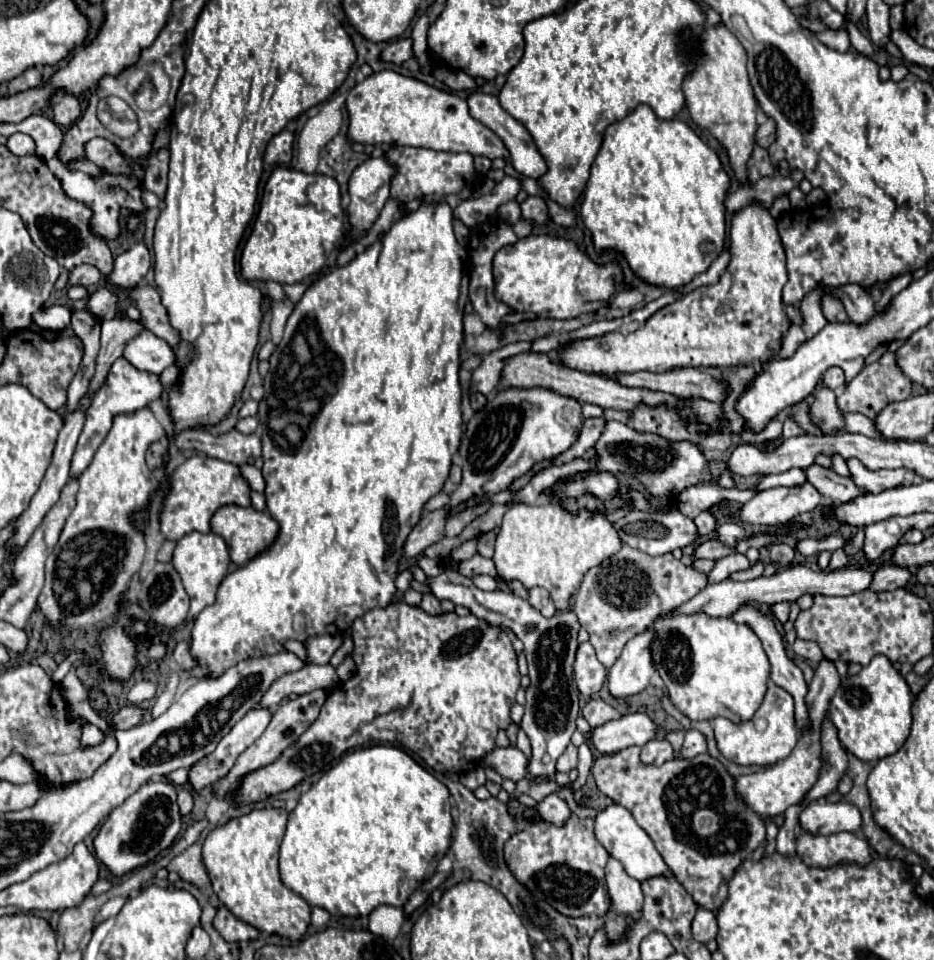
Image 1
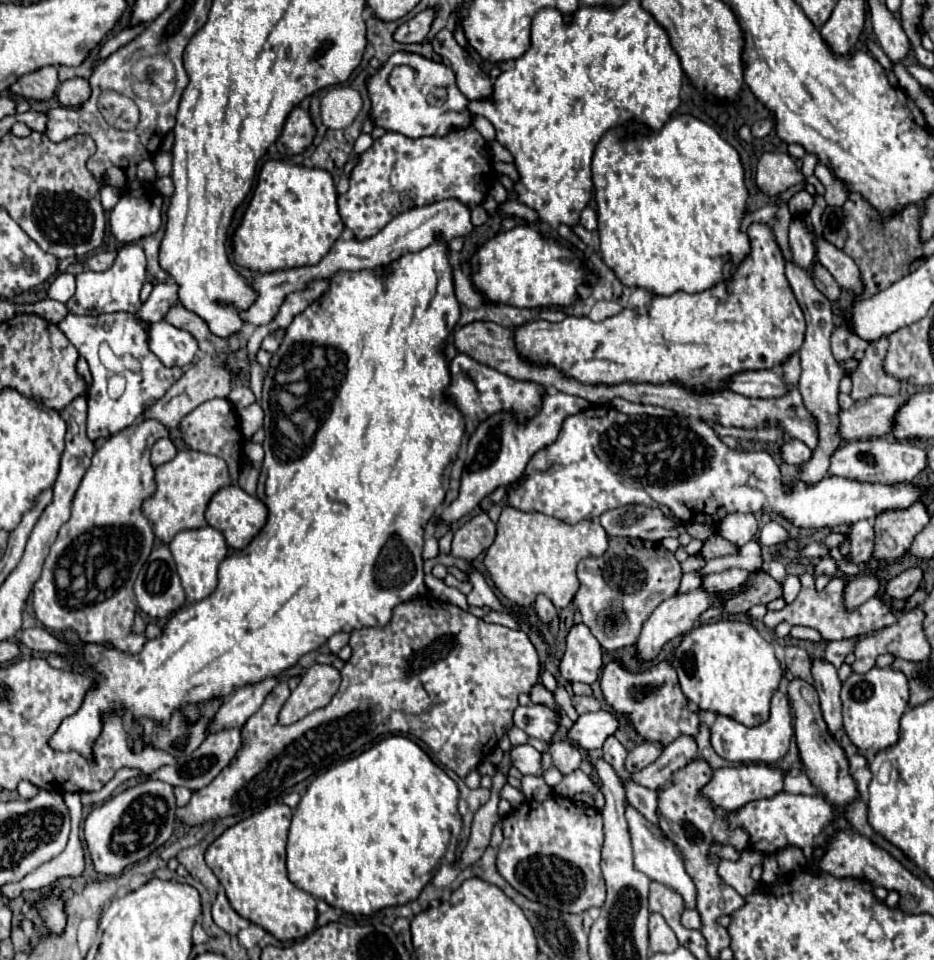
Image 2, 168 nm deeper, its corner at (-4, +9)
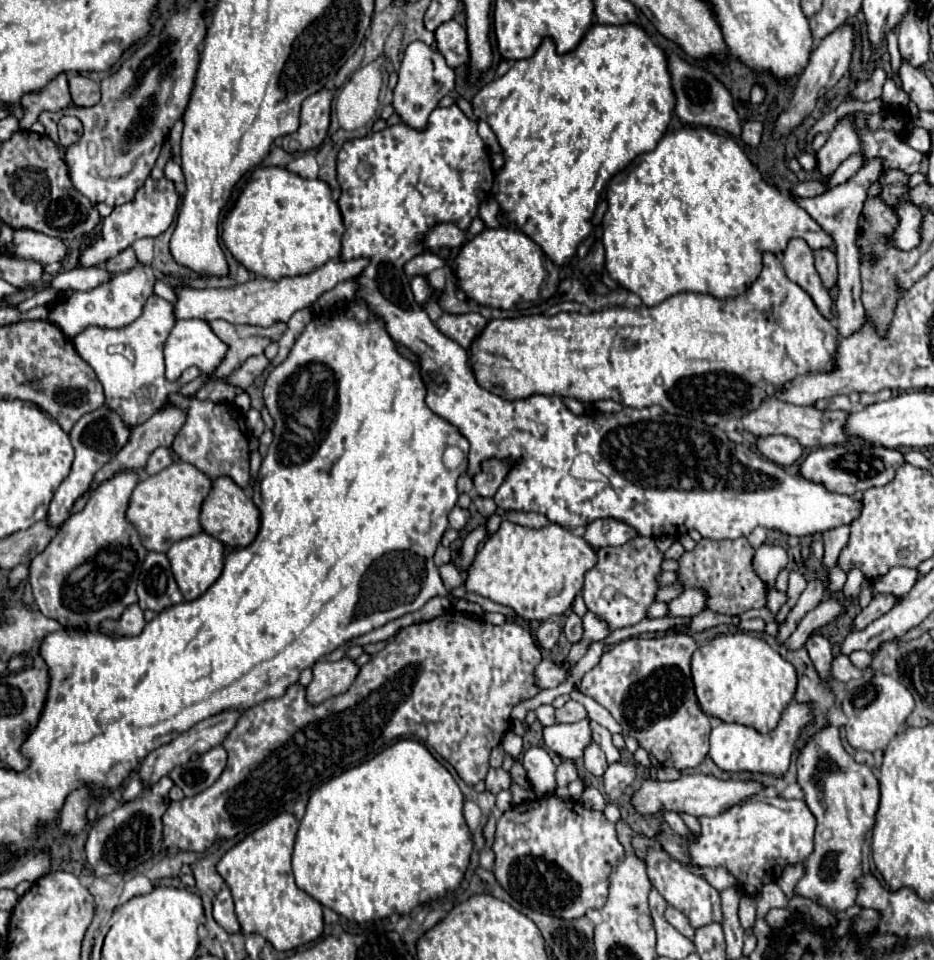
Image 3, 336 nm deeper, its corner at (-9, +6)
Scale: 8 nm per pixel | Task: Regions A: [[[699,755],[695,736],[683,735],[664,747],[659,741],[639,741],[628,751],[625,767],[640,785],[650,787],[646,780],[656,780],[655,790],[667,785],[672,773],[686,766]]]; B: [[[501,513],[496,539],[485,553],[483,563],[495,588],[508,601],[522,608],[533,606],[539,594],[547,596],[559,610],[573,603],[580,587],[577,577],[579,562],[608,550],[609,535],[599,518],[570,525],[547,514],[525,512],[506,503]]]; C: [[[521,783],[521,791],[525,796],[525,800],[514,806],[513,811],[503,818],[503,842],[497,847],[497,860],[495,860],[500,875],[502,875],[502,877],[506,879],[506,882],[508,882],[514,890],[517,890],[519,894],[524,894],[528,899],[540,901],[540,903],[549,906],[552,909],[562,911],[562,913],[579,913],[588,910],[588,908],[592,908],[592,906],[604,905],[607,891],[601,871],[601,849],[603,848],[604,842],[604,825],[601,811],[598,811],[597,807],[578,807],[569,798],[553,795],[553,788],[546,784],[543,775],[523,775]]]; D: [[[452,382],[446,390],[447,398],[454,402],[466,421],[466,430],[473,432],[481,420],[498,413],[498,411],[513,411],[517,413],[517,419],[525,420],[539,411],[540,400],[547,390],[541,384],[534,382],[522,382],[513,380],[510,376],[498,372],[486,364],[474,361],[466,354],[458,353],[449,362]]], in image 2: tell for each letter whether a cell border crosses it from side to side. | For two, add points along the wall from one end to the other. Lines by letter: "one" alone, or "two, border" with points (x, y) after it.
A: two, border (664, 747), (653, 761), (644, 768), (632, 773)
B: one
C: two, border (552, 795), (541, 801), (534, 799), (525, 800)
D: one

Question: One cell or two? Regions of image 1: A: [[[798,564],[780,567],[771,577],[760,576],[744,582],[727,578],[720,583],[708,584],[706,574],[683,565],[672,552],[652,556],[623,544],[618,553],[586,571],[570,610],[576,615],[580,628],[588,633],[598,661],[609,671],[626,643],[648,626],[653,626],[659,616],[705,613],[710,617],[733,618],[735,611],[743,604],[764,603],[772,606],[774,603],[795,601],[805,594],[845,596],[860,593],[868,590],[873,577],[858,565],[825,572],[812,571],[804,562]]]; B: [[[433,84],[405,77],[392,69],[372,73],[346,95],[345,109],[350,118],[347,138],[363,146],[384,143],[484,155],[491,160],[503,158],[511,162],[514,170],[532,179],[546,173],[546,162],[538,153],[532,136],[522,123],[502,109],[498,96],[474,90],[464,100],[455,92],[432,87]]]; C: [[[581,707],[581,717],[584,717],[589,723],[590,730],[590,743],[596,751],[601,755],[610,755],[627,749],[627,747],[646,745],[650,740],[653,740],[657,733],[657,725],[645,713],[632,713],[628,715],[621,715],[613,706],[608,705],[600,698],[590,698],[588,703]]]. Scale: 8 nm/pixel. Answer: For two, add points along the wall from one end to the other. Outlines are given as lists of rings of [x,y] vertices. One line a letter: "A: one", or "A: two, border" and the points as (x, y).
A: two, border (709, 584), (706, 584), (692, 598), (670, 608), (665, 614)
B: two, border (466, 100), (468, 111), (501, 140), (510, 160)
C: two, border (621, 715), (606, 721), (591, 728)

